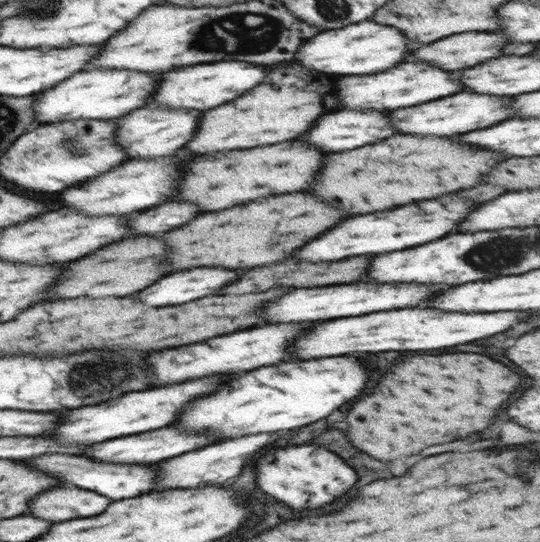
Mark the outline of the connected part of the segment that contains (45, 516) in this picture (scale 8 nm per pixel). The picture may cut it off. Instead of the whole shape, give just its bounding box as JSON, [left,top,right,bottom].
[30,488,112,522]

